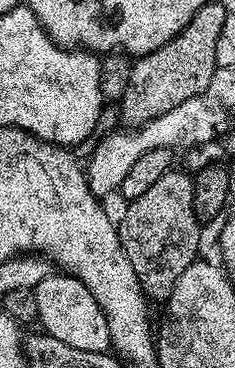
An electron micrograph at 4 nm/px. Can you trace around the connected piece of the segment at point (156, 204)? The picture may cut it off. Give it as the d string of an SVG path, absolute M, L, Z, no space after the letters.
M171 170L163 174L145 194L140 194L140 198L129 201L122 212L122 220L117 221L118 237L124 246L124 254L128 254L128 262L132 262L132 270L136 270L142 291L151 301L169 300L172 290L176 290L176 282L180 282L180 274L184 274L184 270L200 256L198 247L202 244L202 232L198 229L200 221L192 202L194 177L189 171L178 171Z

